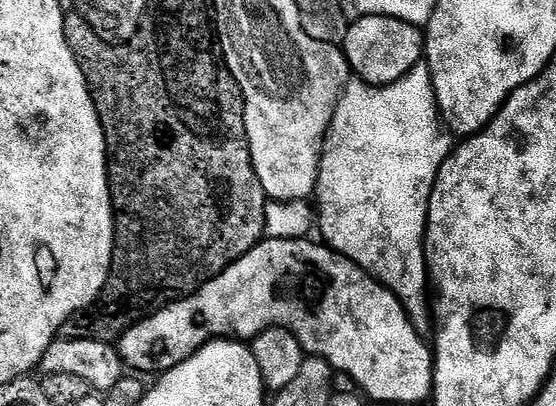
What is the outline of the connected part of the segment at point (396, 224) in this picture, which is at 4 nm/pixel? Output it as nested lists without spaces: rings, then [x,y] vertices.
[[[413,73],[404,75],[399,81],[389,83],[387,89],[349,87],[343,92],[325,134],[313,188],[317,201],[317,231],[319,227],[322,242],[355,261],[391,289],[399,296],[410,317],[417,317],[425,311],[429,202],[438,175],[455,151],[452,137],[445,135],[441,128],[443,115],[439,110],[439,95],[433,92],[427,80],[417,77]]]

